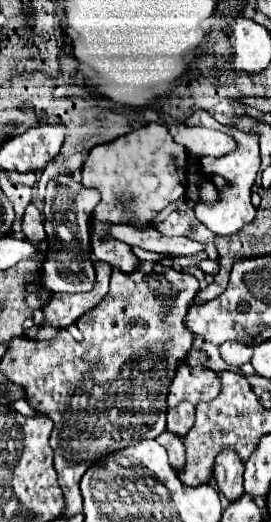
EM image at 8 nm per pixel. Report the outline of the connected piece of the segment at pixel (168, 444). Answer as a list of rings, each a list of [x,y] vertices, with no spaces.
[[[164,432],[156,440],[166,448],[168,456],[170,456],[170,466],[180,472],[180,468],[184,468],[184,460],[186,460],[182,438],[180,436],[174,436],[172,432]]]

